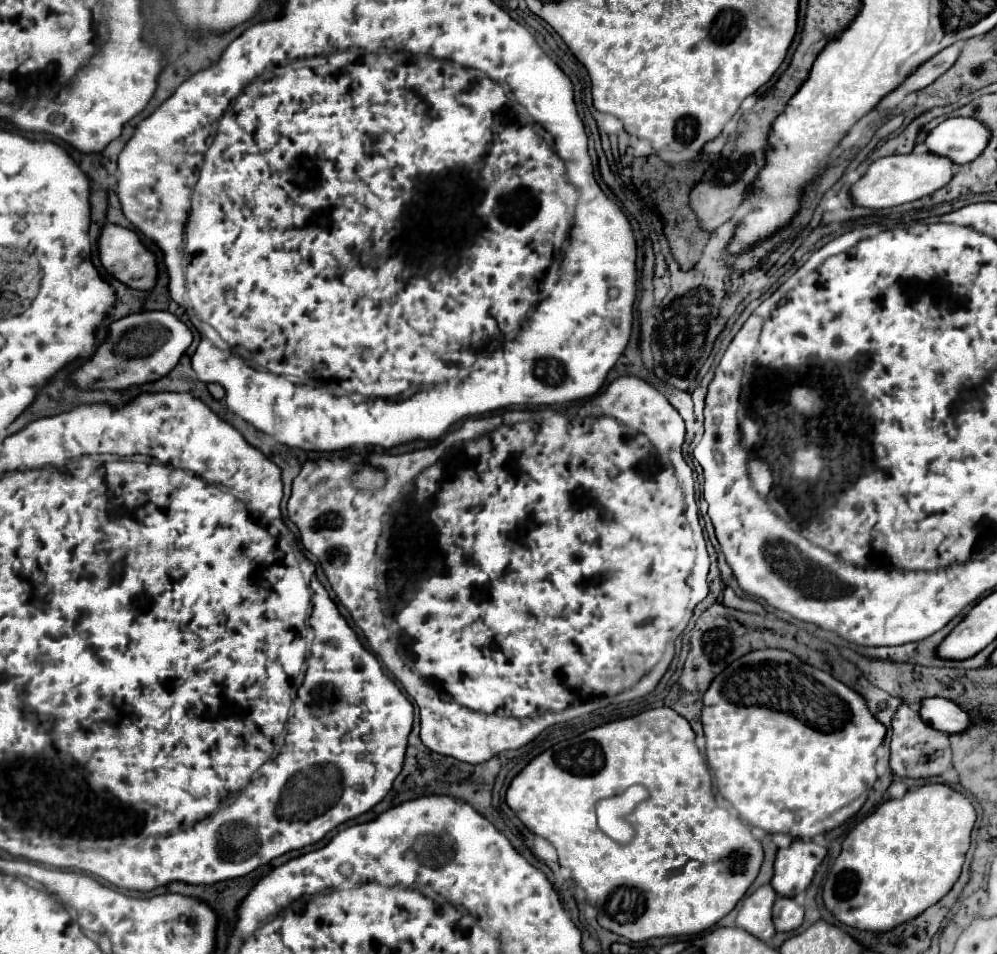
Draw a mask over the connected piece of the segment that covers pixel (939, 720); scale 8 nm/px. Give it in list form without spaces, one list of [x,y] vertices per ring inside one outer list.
[[[927,697],[921,699],[921,719],[943,731],[943,733],[961,733],[969,727],[969,715],[957,707],[951,699],[939,699],[939,697]]]

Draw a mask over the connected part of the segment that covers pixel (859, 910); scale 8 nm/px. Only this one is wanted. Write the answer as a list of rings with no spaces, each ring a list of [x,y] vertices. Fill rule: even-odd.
[[[923,785],[917,791],[905,793],[901,799],[885,801],[845,837],[843,851],[823,883],[825,907],[837,921],[863,931],[891,931],[891,927],[915,919],[915,915],[921,915],[947,895],[961,875],[973,825],[975,809],[971,801],[947,785]]]

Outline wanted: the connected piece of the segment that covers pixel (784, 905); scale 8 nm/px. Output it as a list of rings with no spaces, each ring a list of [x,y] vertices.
[[[777,897],[775,905],[773,905],[773,913],[775,913],[773,923],[779,933],[793,931],[803,923],[803,909],[793,899]]]

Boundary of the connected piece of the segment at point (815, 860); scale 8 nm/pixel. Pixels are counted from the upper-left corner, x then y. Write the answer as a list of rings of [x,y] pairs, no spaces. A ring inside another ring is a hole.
[[[793,843],[787,849],[779,849],[775,859],[775,875],[771,879],[775,893],[787,897],[797,897],[803,893],[825,855],[827,849],[815,843]]]

